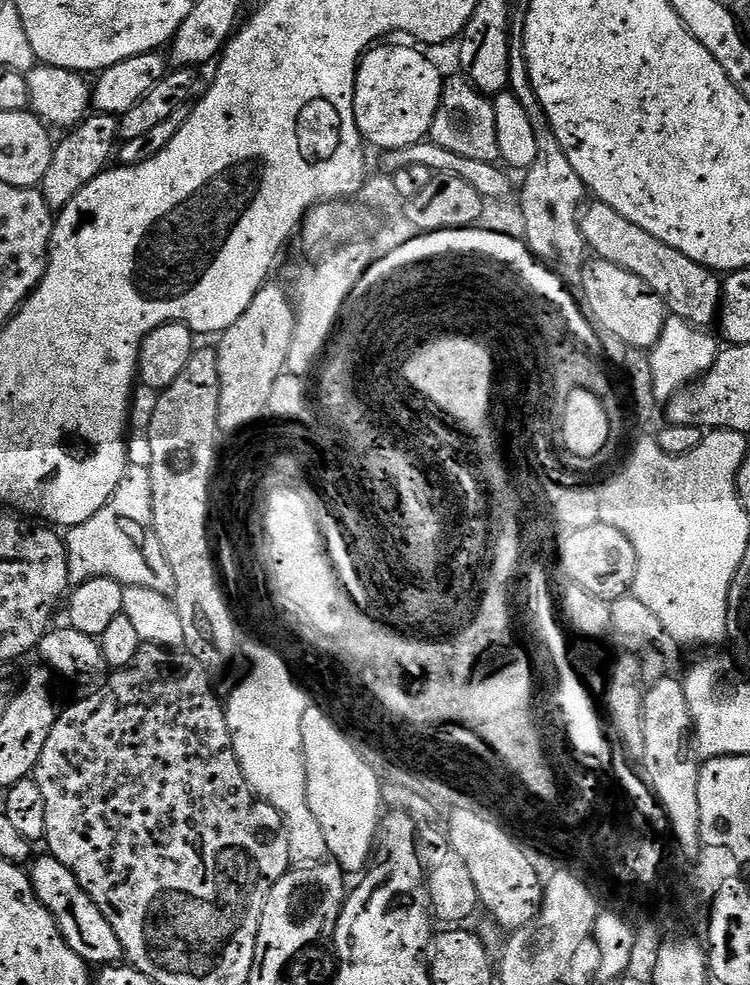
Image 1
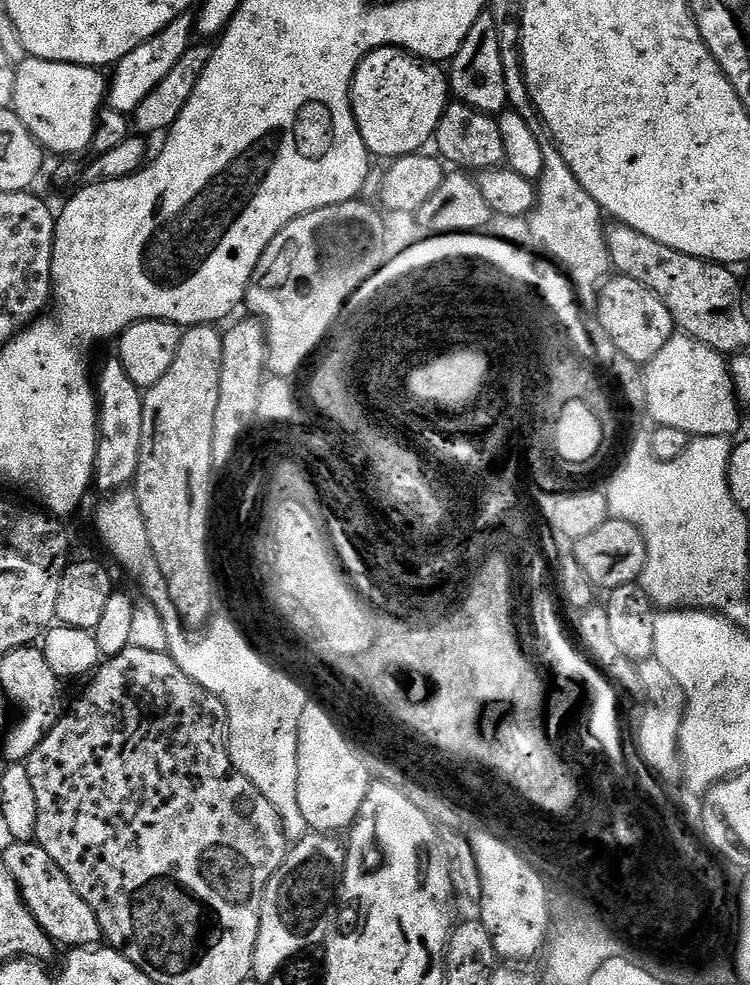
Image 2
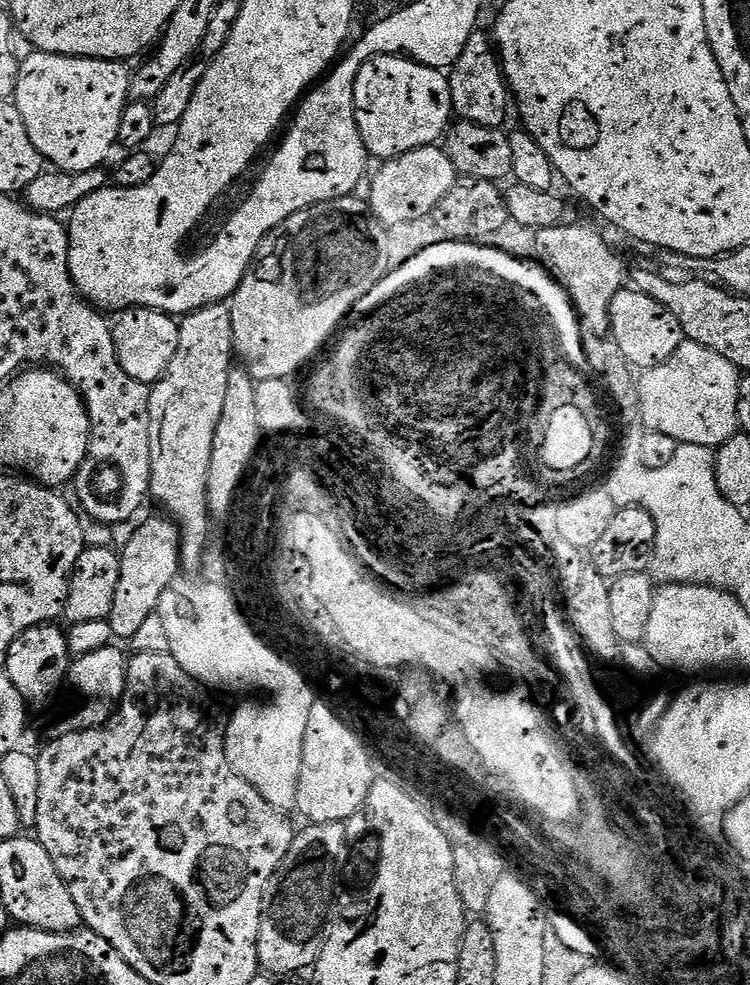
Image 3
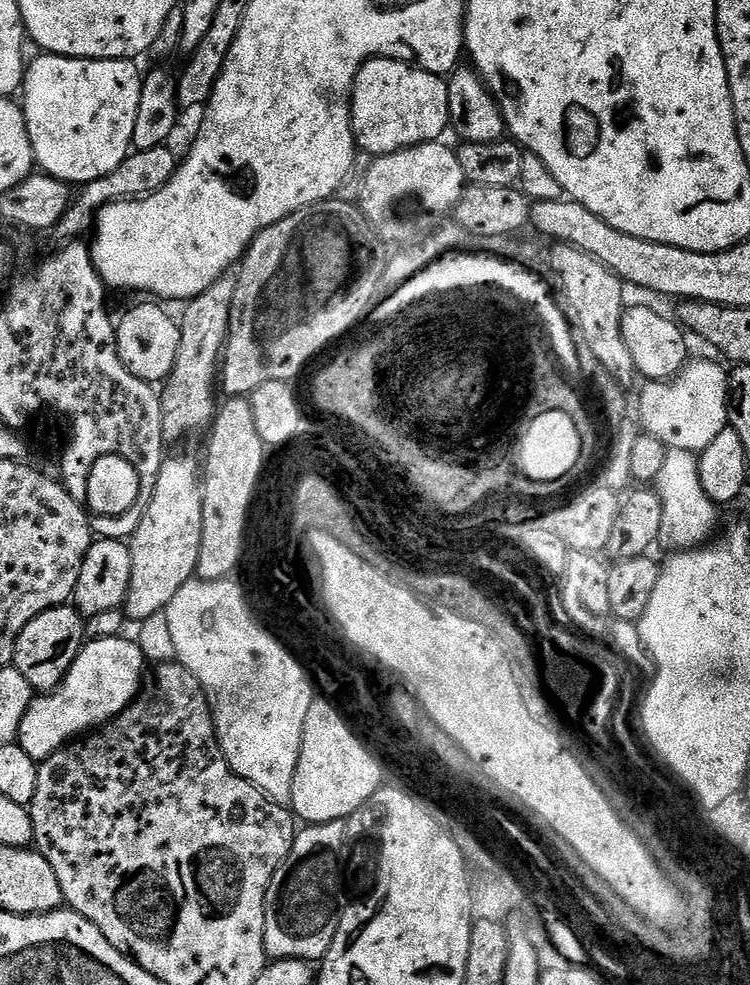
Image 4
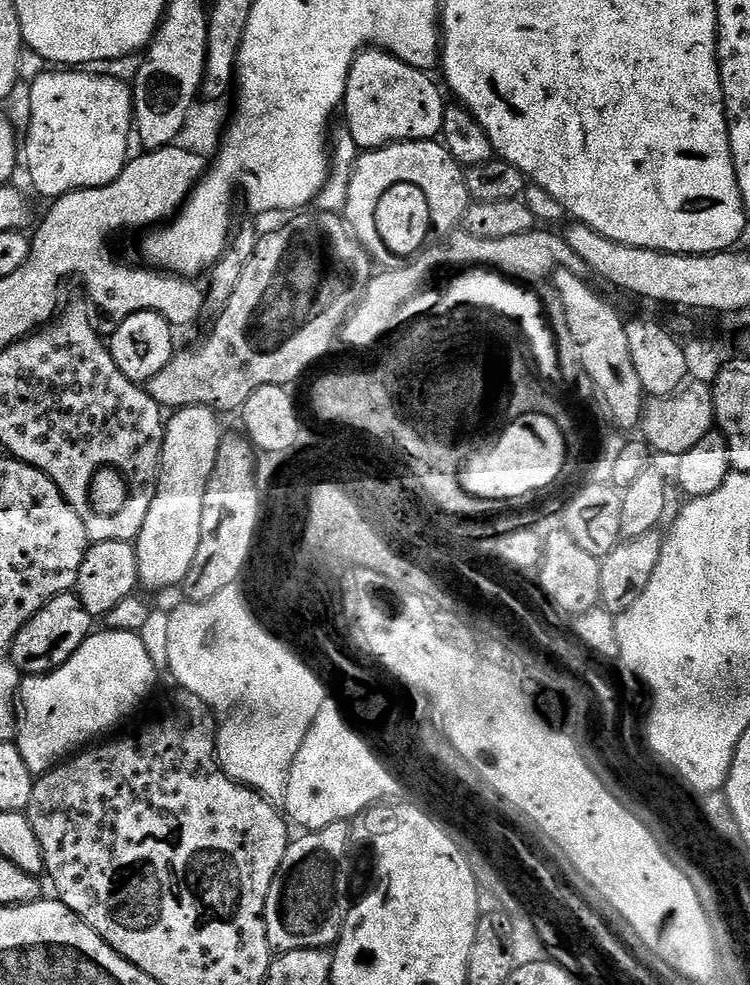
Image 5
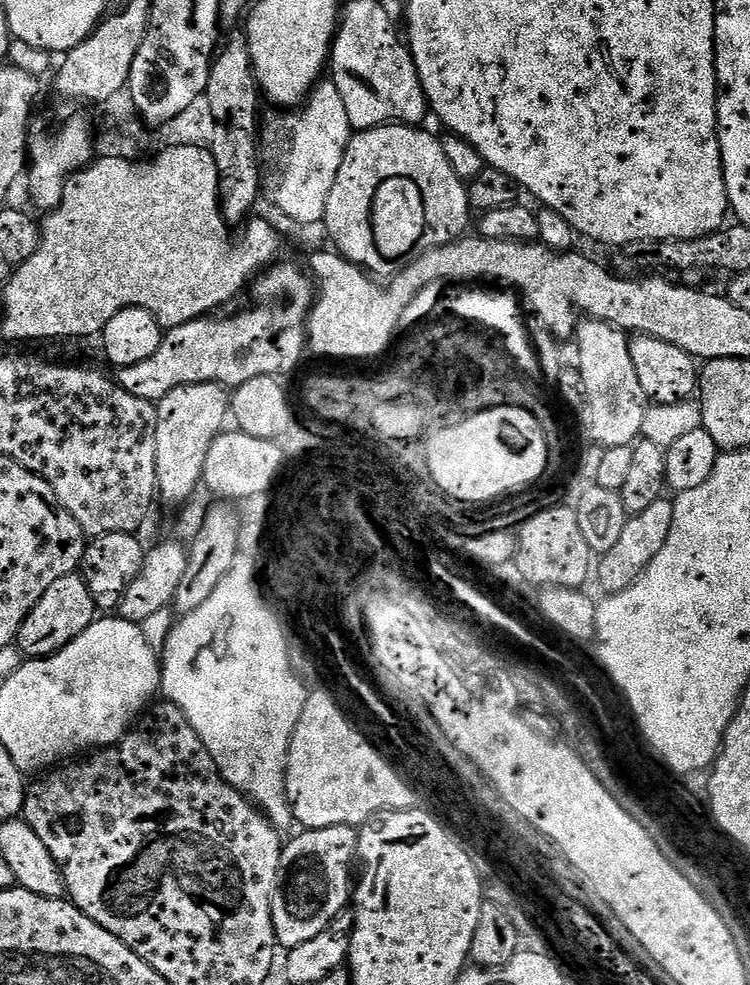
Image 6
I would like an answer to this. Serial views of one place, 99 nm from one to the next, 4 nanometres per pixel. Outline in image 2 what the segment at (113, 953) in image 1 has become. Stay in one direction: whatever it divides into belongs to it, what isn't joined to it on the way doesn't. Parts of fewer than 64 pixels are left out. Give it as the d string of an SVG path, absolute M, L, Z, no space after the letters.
M12 842L9 845L2 856L2 862L10 870L38 926L42 926L42 930L46 930L57 945L65 944L65 949L97 947L104 940L104 932L100 929L98 918L94 910L86 906L82 894L78 894L78 890L70 886L70 878L62 874L58 862L54 862L50 854L46 854L46 850L42 850L42 846L38 843Z

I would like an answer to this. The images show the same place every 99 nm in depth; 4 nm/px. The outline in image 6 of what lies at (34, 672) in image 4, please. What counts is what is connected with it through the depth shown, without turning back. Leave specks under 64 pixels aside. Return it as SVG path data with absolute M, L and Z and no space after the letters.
M73 574L66 578L58 578L58 582L54 582L54 586L46 590L46 594L42 594L38 606L30 610L26 622L22 622L15 647L28 658L52 656L70 642L74 642L74 638L86 631L97 616L96 603L83 576Z

